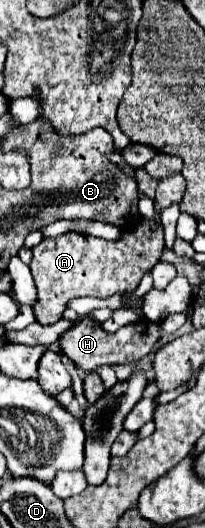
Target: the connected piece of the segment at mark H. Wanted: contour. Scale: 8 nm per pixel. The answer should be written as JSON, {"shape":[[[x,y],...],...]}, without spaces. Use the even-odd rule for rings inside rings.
{"shape":[[[86,315],[60,337],[60,349],[64,355],[68,355],[70,361],[80,365],[84,371],[96,371],[100,365],[118,365],[142,359],[152,351],[158,339],[160,339],[160,327],[158,323],[152,323],[148,319],[140,319],[136,323],[120,327],[116,333],[108,333],[102,329],[100,321]]]}

